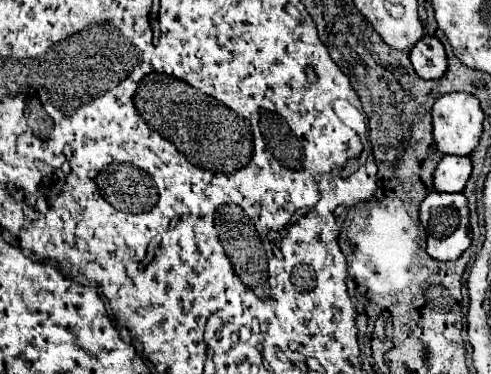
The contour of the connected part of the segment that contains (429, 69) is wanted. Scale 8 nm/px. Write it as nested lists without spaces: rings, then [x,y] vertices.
[[[424,36],[410,52],[410,62],[422,80],[438,80],[448,68],[444,46],[434,36]]]

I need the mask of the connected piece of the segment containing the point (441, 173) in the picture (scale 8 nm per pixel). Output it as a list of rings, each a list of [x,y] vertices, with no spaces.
[[[468,156],[442,158],[434,172],[434,182],[432,182],[434,190],[436,192],[462,192],[470,172],[472,172],[472,162]]]

